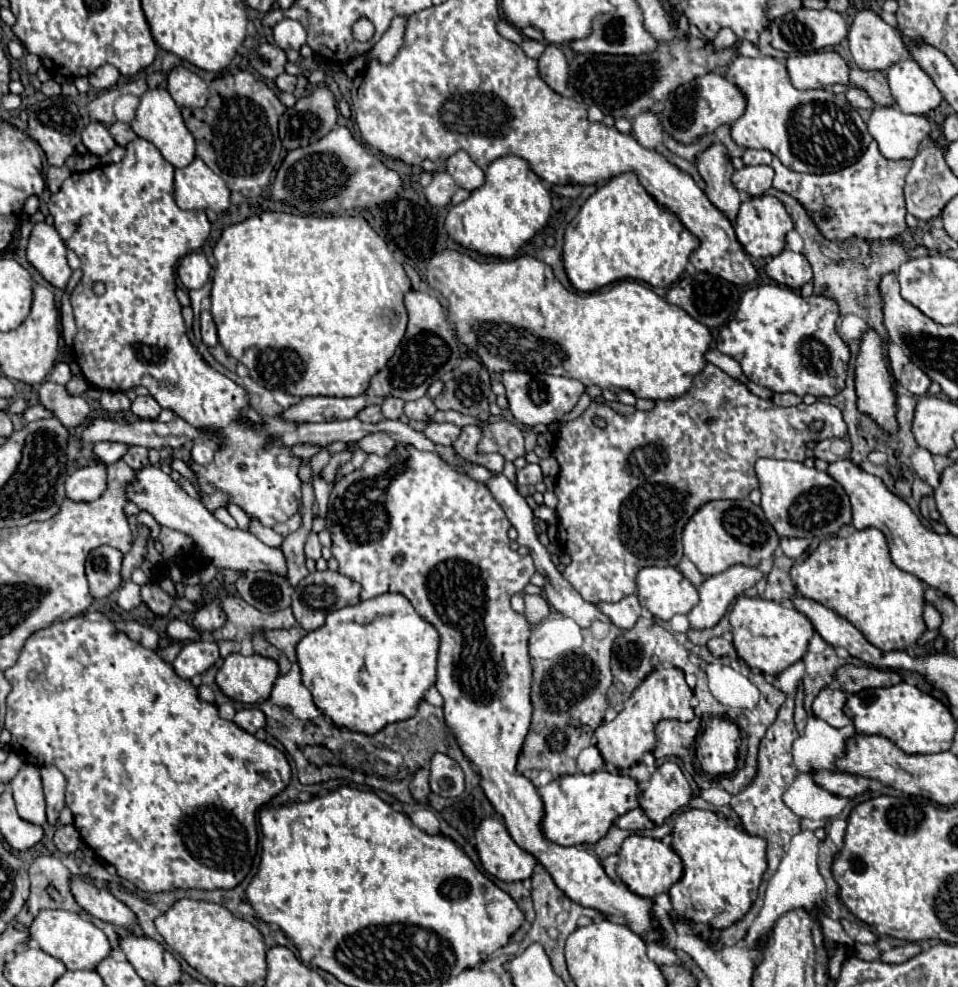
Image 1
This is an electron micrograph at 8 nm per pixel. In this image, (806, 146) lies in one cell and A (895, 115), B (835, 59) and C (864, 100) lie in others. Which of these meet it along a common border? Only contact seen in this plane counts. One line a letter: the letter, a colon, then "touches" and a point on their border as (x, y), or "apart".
A: touches (868, 131)
B: touches (797, 87)
C: touches (849, 102)

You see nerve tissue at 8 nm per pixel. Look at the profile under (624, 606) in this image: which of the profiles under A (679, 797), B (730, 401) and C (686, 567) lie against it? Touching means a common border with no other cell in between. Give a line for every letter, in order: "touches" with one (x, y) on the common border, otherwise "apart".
A: apart
B: touches (615, 601)
C: apart

